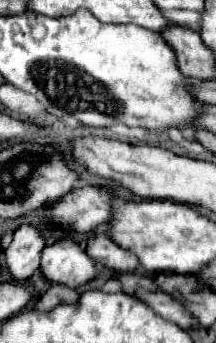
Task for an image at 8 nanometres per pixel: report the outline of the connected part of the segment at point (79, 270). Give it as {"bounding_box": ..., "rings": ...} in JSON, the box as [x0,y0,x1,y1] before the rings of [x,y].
{"bounding_box":[41,237,99,289],"rings":[[[71,237],[59,239],[43,249],[41,271],[49,283],[69,285],[73,289],[93,281],[99,275],[95,261],[91,261],[85,249]]]}

